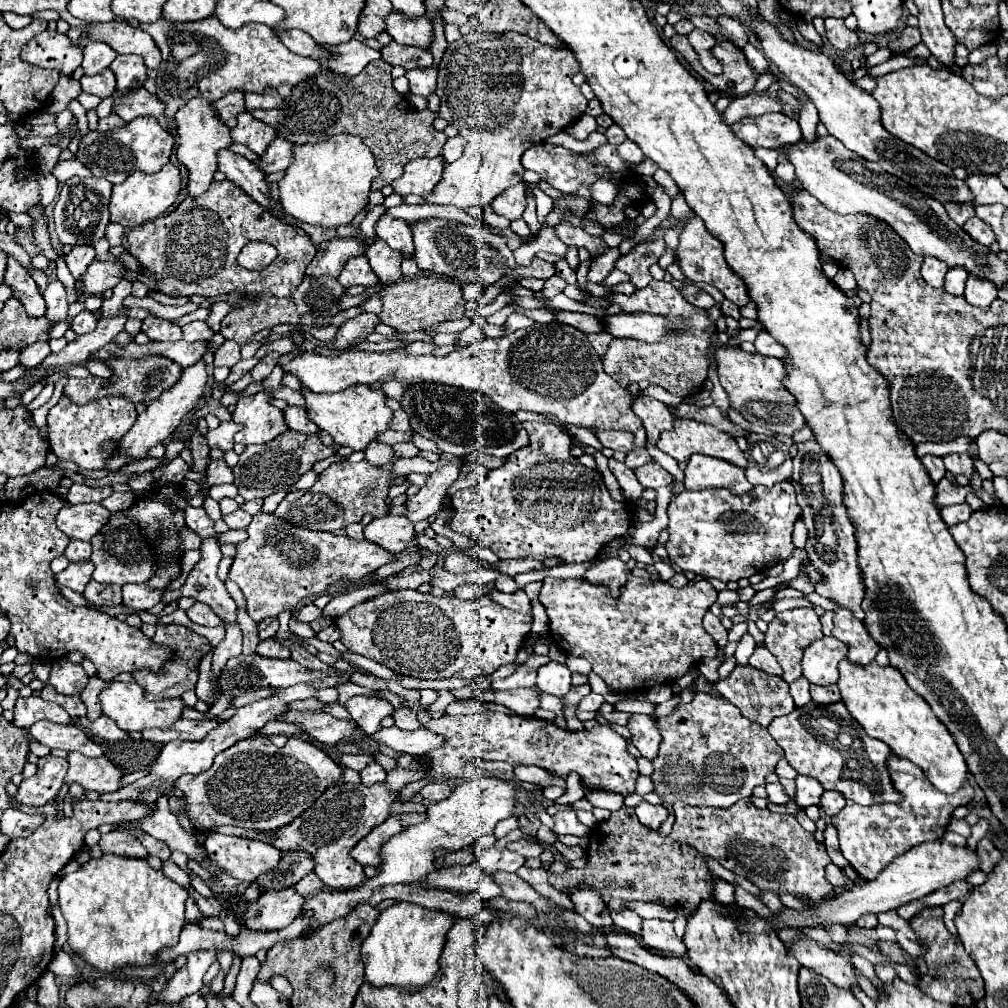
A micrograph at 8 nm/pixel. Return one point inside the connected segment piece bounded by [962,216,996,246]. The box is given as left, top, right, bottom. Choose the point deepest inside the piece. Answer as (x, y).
(978, 229)

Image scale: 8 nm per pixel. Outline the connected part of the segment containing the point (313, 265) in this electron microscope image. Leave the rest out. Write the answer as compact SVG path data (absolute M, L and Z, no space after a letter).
M332 238L328 240L318 254L314 256L314 260L308 264L306 268L306 276L310 278L320 278L320 276L332 276L338 278L340 270L344 270L344 264L348 262L348 258L352 256L360 256L364 254L364 246L358 238Z

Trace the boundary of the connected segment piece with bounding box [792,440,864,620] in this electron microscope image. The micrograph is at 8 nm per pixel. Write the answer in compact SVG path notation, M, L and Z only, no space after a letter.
M816 440L800 442L798 454L794 456L794 474L792 484L796 488L798 504L802 508L804 522L808 526L808 540L806 540L806 552L810 562L822 572L824 580L816 586L816 592L824 598L836 600L842 608L852 610L852 614L858 620L864 620L862 610L862 598L864 598L864 584L860 578L860 568L856 562L856 538L854 538L854 526L848 518L846 506L842 504L842 476L836 470L836 464L820 450L820 444Z

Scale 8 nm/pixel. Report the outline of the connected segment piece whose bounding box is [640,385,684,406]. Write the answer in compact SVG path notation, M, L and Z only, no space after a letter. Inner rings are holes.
M650 385L648 388L641 390L640 395L641 394L648 394L650 397L660 400L664 404L668 404L668 405L673 404L673 406L684 402L684 399L678 398L670 394L664 388L662 388L661 386L657 386L657 385Z

